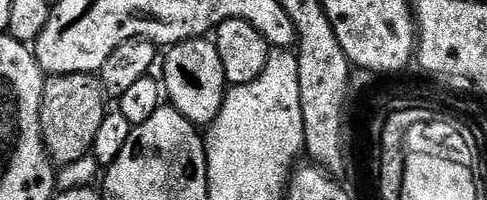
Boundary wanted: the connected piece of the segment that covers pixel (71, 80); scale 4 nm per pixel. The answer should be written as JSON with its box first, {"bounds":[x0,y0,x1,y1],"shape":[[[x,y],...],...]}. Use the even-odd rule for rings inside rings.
{"bounds":[41,75,102,165],"shape":[[[88,75],[83,76],[62,76],[53,78],[45,85],[45,102],[41,110],[41,138],[45,144],[46,153],[54,165],[73,164],[76,160],[81,160],[84,156],[90,155],[93,147],[93,139],[101,125],[102,109],[97,109],[97,104],[93,99],[99,96],[99,88],[93,84]]]}

